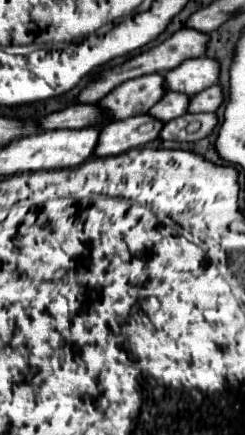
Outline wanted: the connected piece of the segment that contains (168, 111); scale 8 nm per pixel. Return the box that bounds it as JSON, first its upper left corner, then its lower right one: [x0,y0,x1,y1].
[148,93,186,123]

